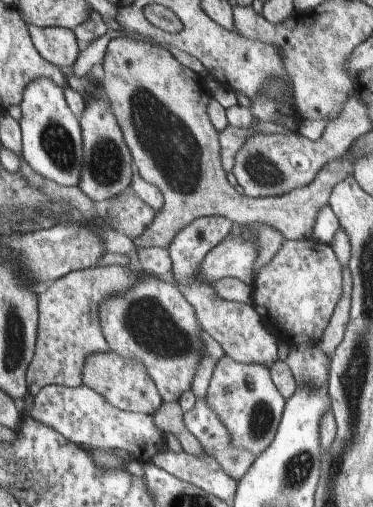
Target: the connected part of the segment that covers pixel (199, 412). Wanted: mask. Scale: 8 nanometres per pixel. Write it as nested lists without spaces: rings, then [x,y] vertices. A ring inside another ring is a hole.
[[[204,396],[195,398],[192,409],[181,414],[182,423],[185,431],[194,438],[200,447],[217,463],[217,466],[236,483],[239,482],[247,469],[253,464],[257,455],[241,447],[230,445],[230,434],[221,419],[214,413],[213,409],[209,408]]]

